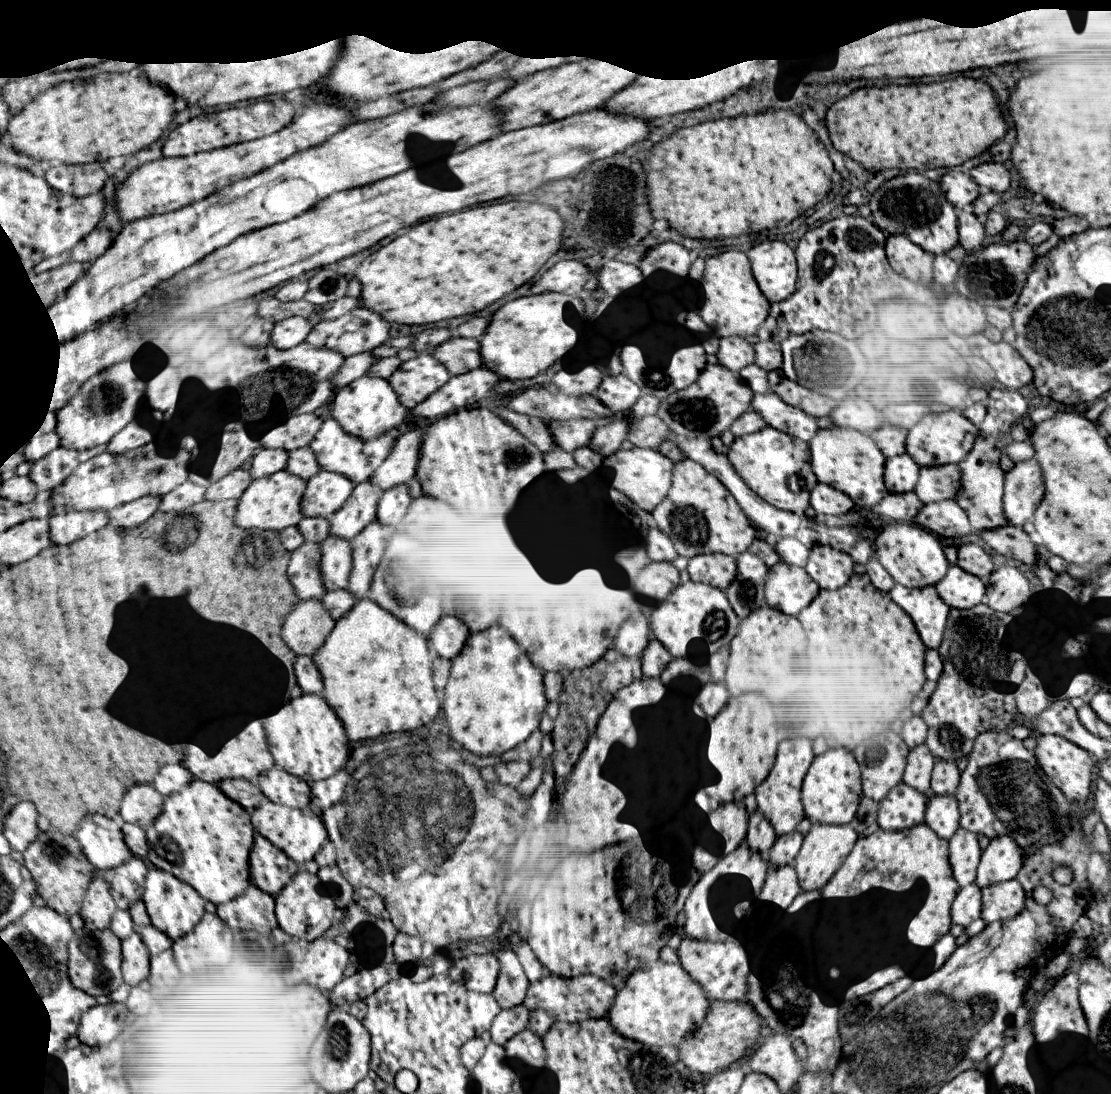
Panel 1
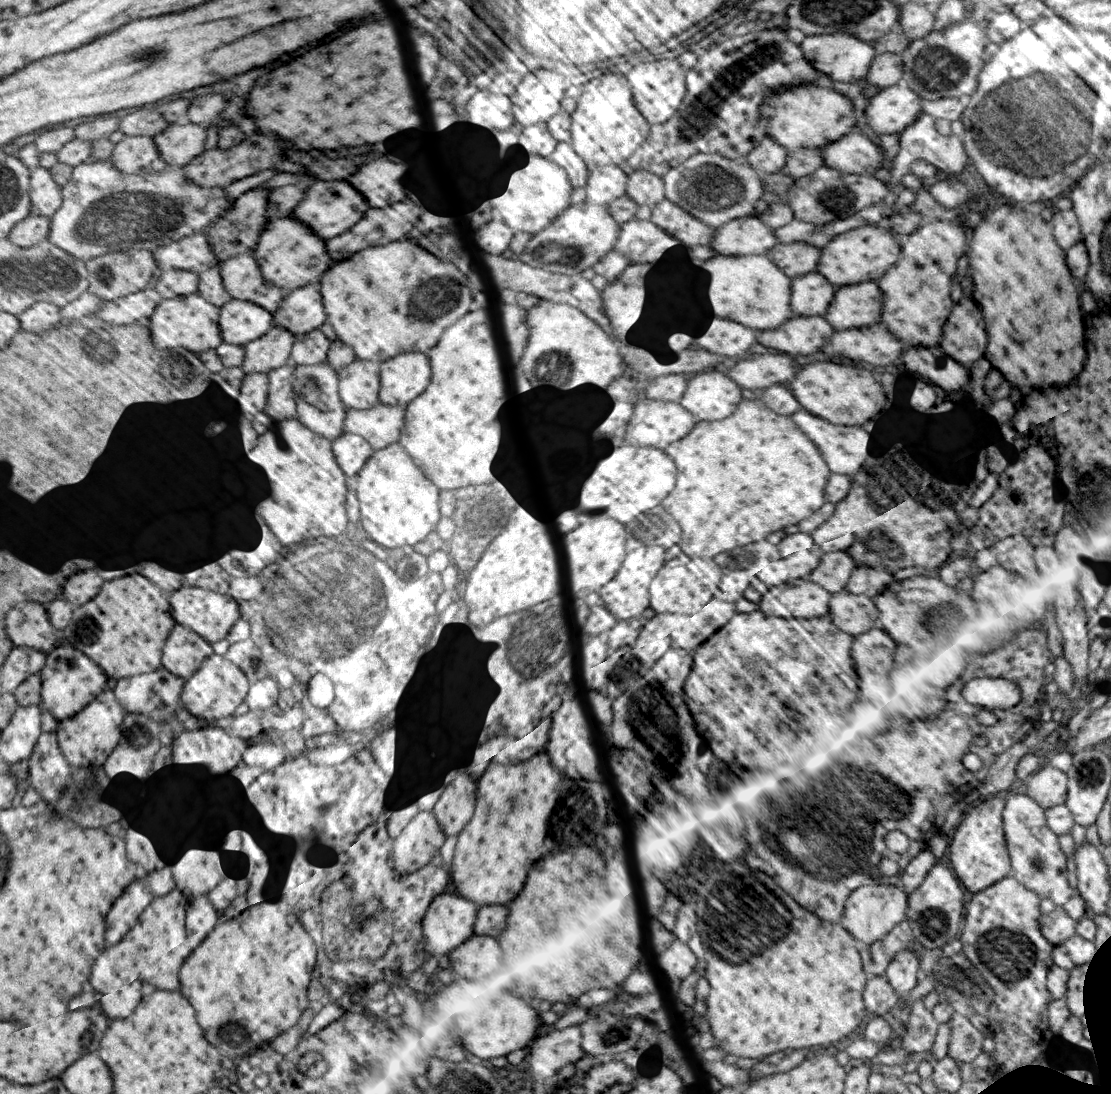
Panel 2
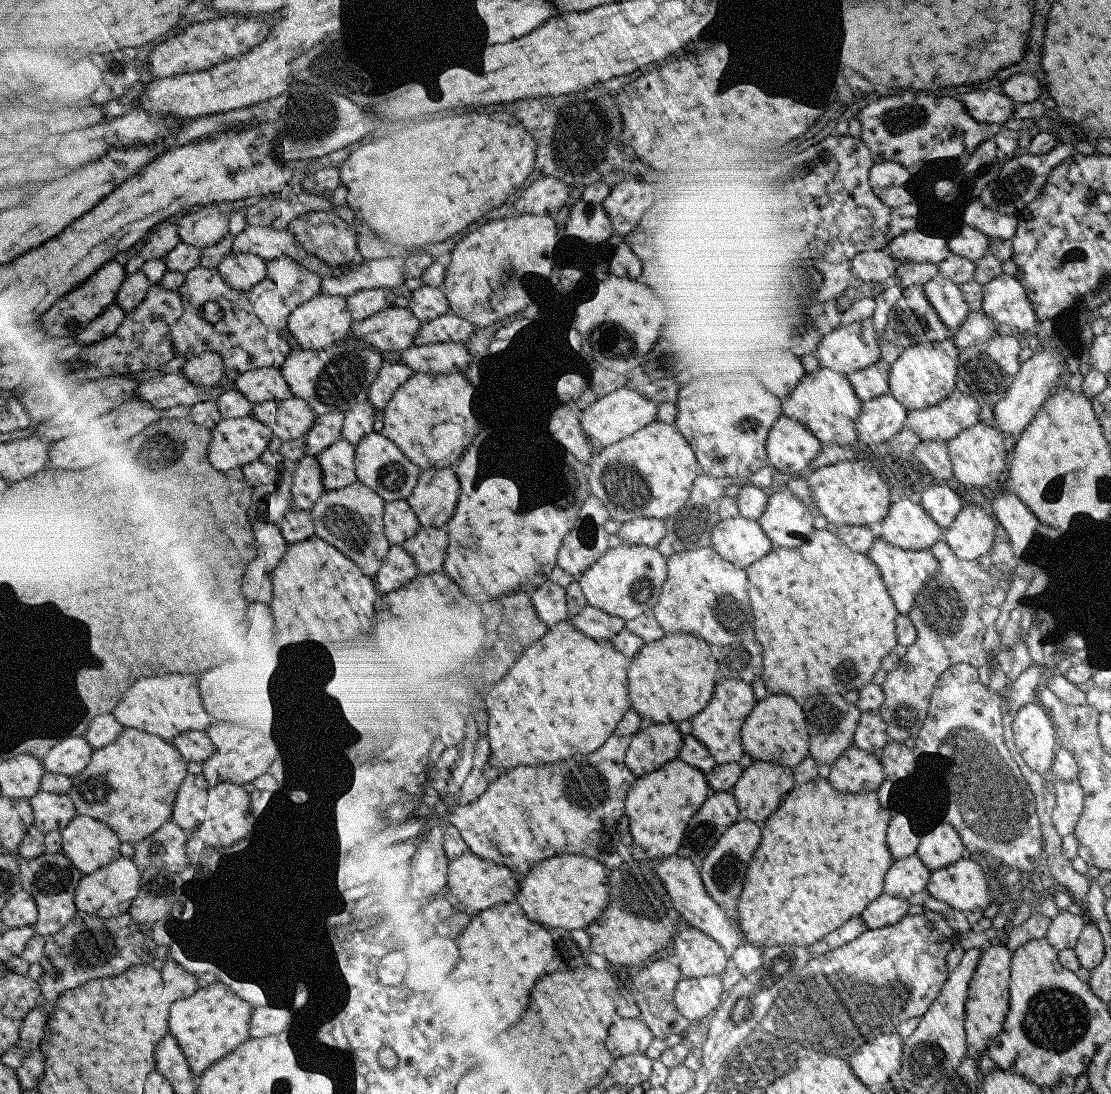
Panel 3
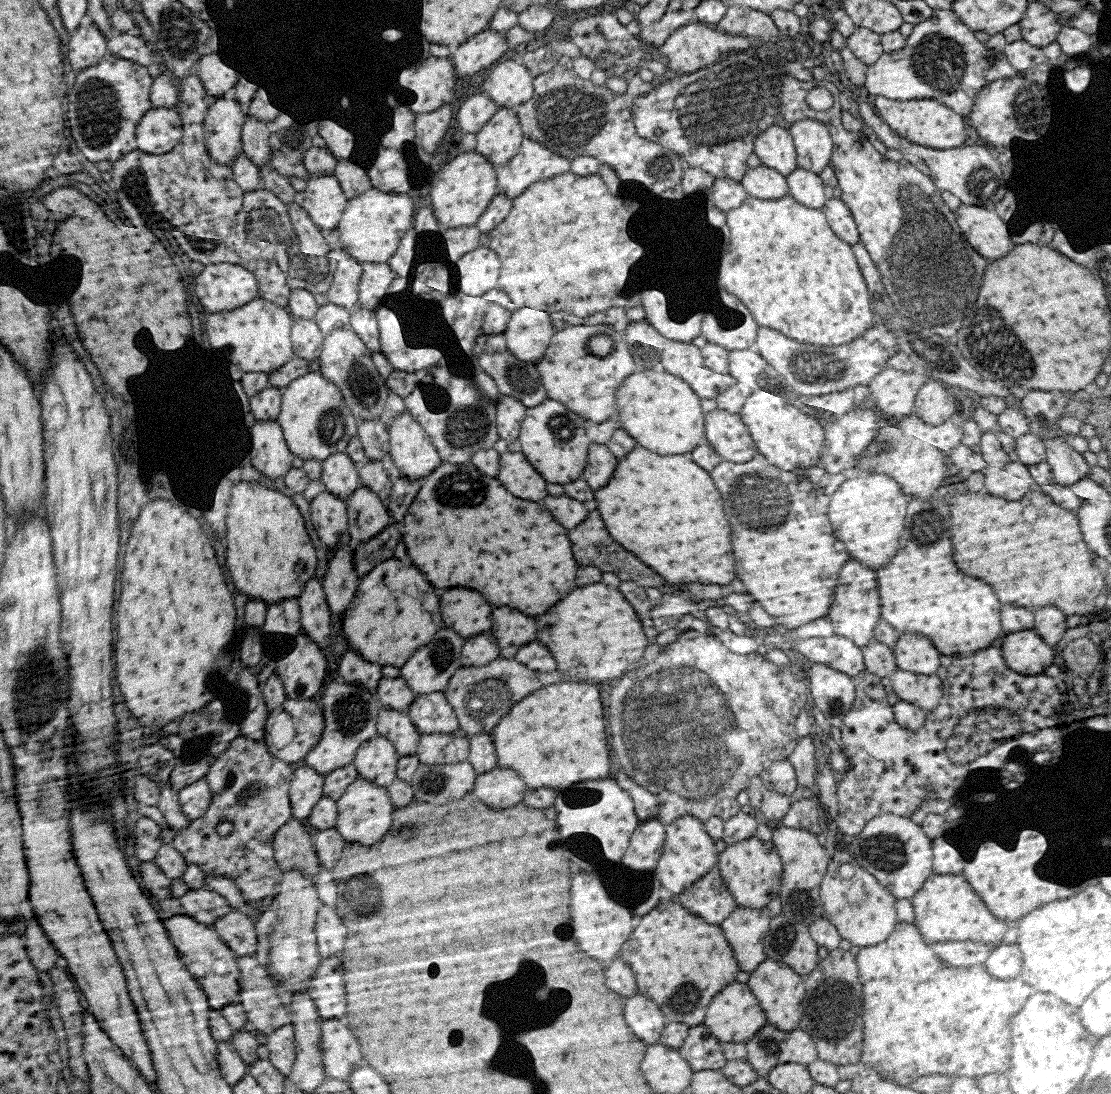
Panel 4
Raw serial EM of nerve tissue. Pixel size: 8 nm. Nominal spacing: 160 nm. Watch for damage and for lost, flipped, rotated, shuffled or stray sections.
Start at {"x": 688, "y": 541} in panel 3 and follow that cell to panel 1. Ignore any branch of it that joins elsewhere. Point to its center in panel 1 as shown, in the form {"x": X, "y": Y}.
{"x": 747, "y": 592}

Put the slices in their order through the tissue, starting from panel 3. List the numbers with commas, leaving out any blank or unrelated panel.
3, 4, 1, 2

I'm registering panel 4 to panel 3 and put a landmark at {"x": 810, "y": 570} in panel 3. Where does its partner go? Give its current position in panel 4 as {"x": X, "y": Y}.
{"x": 525, "y": 250}

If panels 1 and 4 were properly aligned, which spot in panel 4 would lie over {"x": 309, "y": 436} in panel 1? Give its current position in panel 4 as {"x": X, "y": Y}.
{"x": 315, "y": 781}

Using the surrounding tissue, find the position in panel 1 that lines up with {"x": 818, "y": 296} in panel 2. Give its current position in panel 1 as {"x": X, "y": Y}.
{"x": 898, "y": 472}

